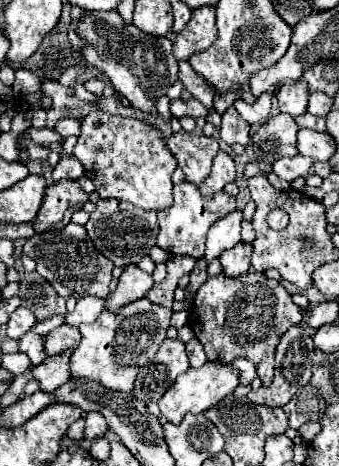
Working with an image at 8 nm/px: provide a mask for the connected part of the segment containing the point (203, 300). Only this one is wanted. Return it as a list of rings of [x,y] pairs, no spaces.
[[[220,272],[198,288],[188,324],[204,344],[208,360],[228,364],[236,358],[248,358],[254,362],[262,386],[268,386],[274,378],[274,348],[292,324],[300,324],[302,316],[304,310],[290,300],[284,286],[266,278],[264,272],[240,274],[240,278],[228,278]]]

